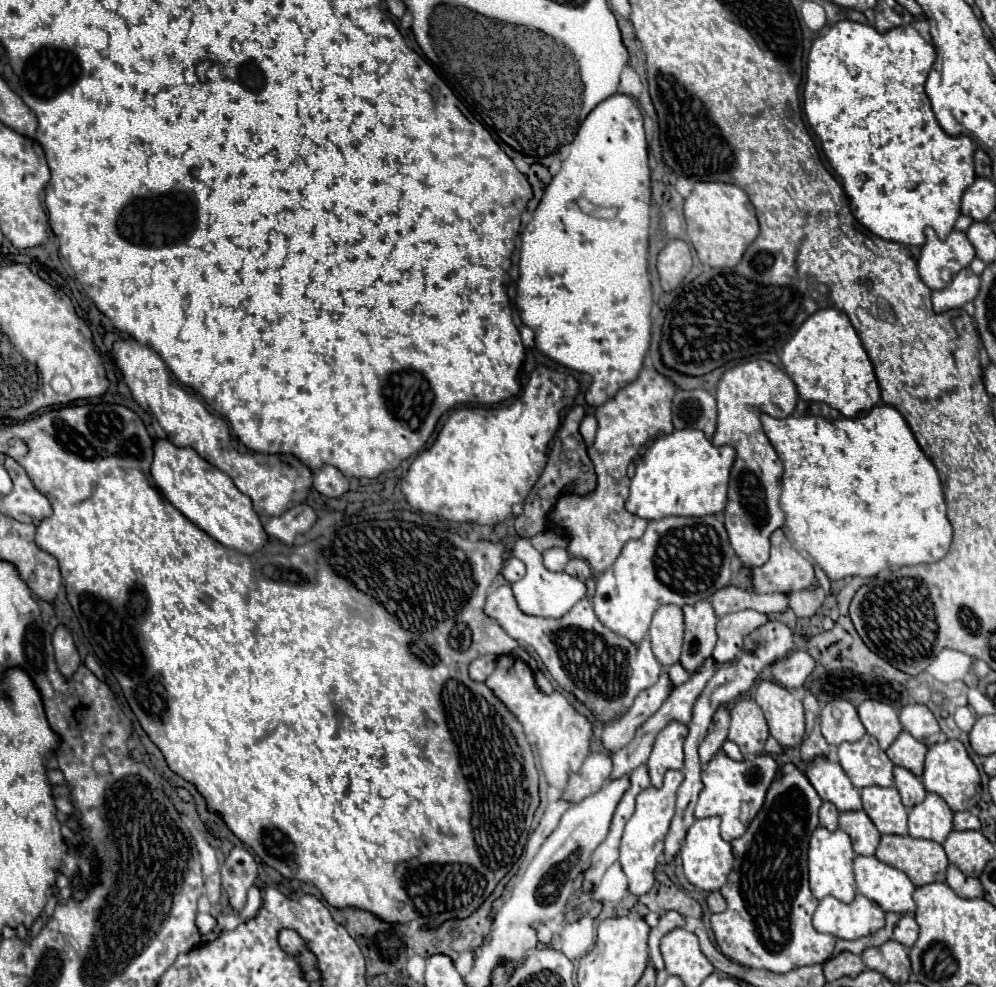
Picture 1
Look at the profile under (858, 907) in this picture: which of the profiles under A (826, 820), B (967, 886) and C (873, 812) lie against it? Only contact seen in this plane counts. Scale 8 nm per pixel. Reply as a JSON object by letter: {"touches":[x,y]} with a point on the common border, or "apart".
{"A":"apart","B":"apart","C":"apart"}

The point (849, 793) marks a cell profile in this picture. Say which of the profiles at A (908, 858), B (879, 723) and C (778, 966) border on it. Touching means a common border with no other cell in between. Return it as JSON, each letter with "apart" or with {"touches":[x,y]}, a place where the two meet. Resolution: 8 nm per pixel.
{"A":"apart","B":"apart","C":{"touches":[811,784]}}

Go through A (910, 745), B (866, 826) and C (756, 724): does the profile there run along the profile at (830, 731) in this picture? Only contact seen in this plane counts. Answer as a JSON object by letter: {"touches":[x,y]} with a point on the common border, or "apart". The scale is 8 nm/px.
{"A":"apart","B":"apart","C":"apart"}

